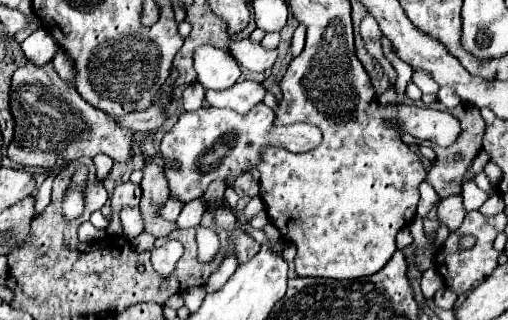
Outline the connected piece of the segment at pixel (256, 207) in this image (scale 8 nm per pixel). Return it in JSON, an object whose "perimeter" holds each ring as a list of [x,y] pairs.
{"perimeter":[[[259,196],[254,197],[250,200],[247,204],[245,209],[243,210],[243,215],[246,217],[247,221],[249,222],[254,215],[263,211],[265,209],[264,202],[260,199]]]}

